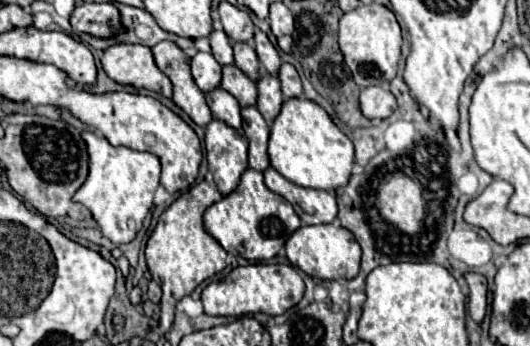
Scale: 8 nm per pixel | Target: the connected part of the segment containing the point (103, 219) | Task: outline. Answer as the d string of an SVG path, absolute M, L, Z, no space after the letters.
M85 130L83 140L89 152L89 176L75 192L73 202L91 210L101 232L115 244L131 242L143 226L143 218L153 206L153 196L159 186L161 162L151 152L137 152L127 146L111 146L101 134Z

